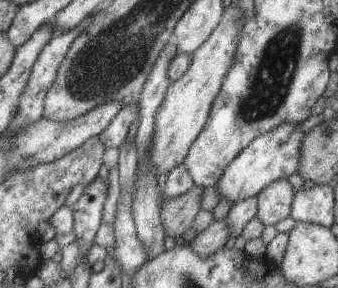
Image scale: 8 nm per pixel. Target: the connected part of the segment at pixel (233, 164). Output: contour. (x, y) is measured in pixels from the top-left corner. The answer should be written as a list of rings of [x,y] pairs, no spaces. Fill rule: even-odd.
[[[285,123],[271,129],[269,132],[254,138],[236,155],[224,168],[222,175],[216,182],[216,192],[219,199],[224,197],[228,203],[255,196],[265,185],[271,181],[288,177],[296,172],[299,160],[299,147],[304,133],[296,127],[297,124]]]

